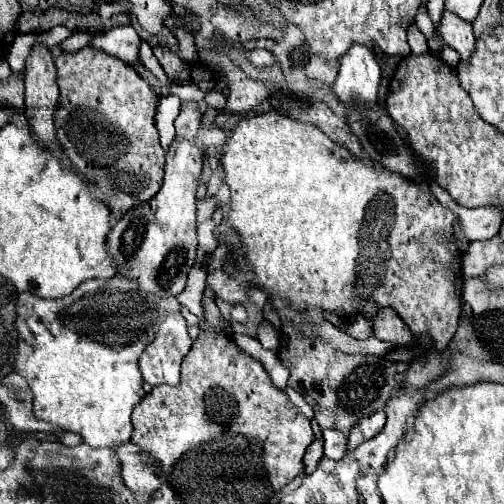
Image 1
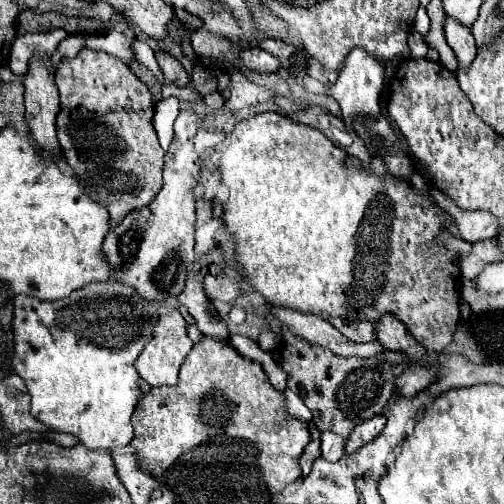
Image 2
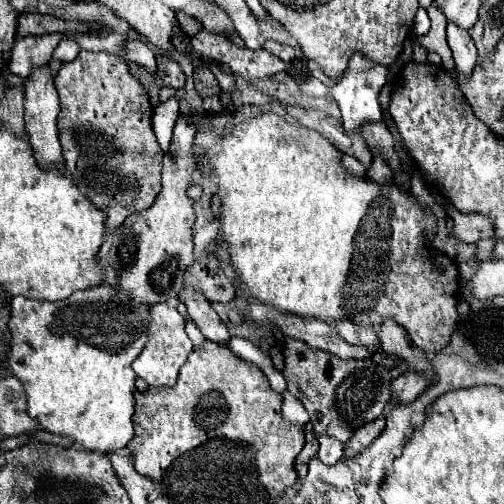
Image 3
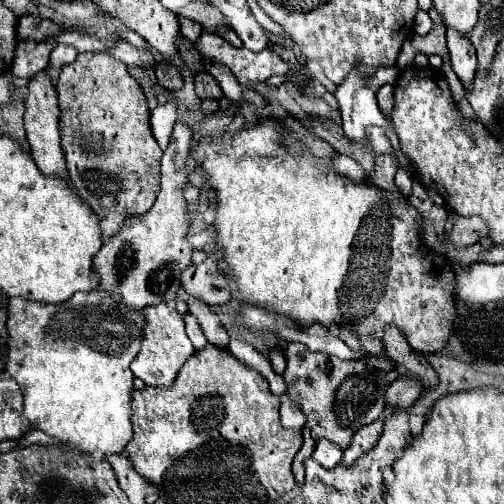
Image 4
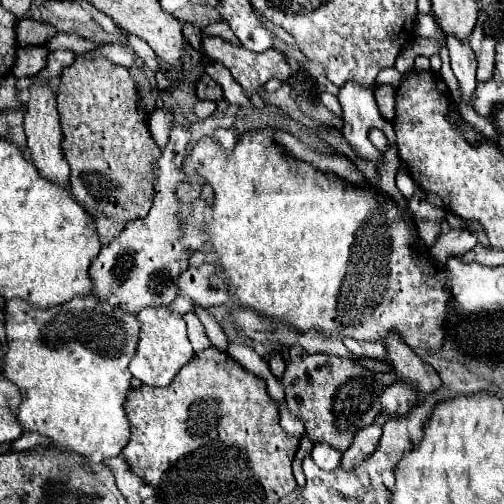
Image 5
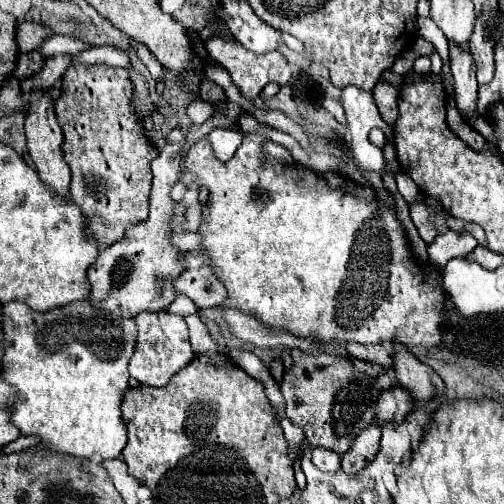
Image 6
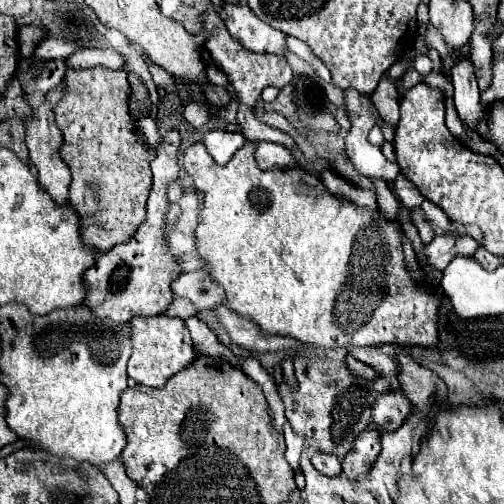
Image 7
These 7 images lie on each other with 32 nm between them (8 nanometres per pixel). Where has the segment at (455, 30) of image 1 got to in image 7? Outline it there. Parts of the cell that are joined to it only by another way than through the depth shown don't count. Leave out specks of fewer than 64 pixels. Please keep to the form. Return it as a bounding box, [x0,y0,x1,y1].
[452,56,484,130]

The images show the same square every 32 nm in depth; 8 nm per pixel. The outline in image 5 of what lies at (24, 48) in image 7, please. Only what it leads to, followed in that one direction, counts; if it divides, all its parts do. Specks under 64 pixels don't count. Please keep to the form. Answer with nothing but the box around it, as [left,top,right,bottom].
[16,18,58,46]

